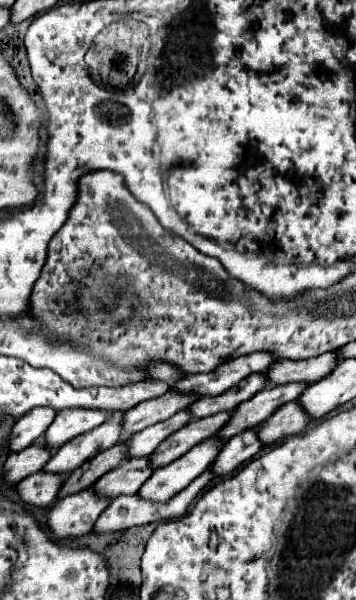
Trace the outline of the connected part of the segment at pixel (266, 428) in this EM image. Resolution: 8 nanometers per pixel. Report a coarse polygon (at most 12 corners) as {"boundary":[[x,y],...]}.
{"boundary":[[295,402],[257,428],[261,444],[299,434],[311,418]]}

